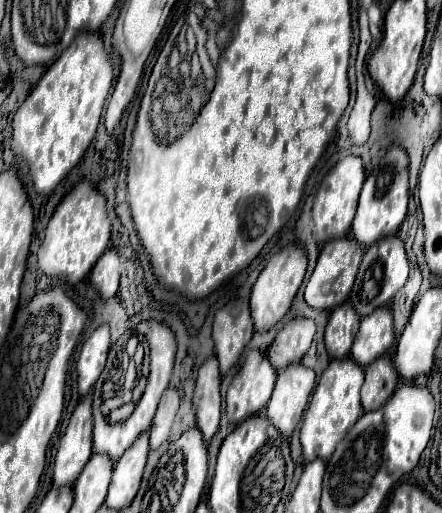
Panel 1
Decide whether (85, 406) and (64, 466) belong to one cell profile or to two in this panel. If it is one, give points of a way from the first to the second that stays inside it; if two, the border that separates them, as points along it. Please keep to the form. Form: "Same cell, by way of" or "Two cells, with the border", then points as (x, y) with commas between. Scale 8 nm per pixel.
Same cell, by way of (77, 436)

